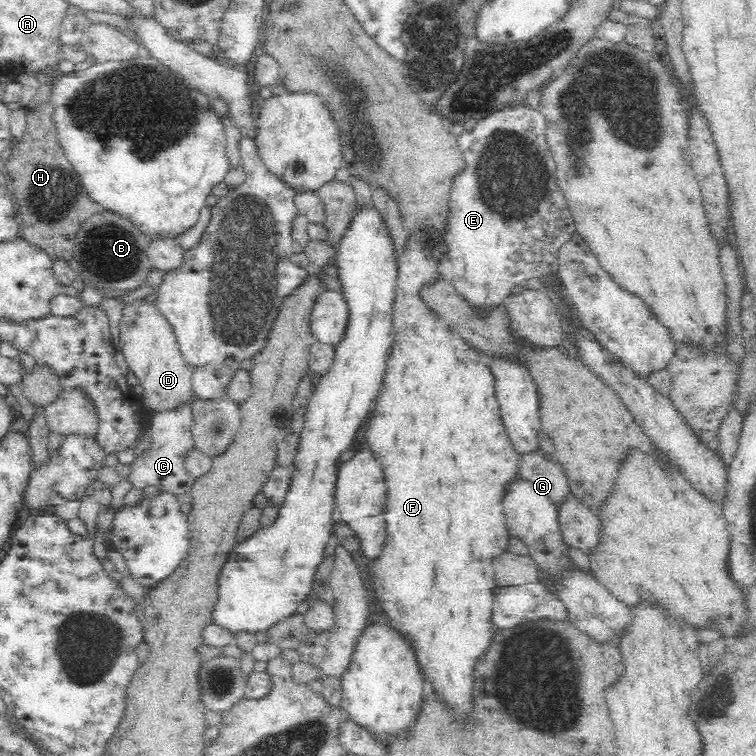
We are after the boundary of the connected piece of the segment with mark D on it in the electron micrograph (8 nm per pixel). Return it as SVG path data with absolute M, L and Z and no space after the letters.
M135 301L126 308L119 324L119 346L126 364L138 377L145 406L154 413L186 409L195 402L191 371L181 358L169 324L157 314L152 304Z

